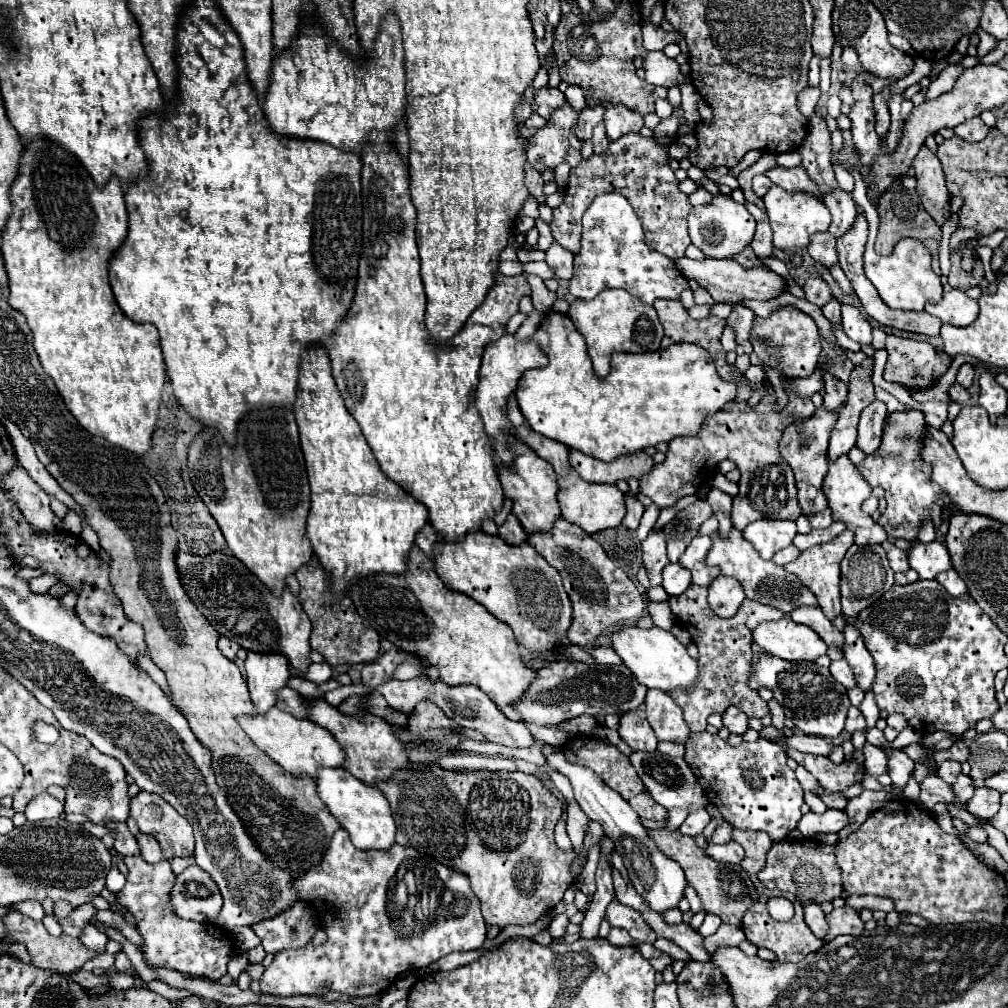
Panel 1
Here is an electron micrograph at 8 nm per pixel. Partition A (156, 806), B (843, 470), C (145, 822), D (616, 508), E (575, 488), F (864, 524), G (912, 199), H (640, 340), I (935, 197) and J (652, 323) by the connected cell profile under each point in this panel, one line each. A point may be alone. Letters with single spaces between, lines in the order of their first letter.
A C
B F
D E
G
H J
I

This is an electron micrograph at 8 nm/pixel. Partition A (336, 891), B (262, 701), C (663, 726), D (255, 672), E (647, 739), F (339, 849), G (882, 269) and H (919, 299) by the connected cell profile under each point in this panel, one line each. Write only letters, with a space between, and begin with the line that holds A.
A F
B D
C
E
G H

